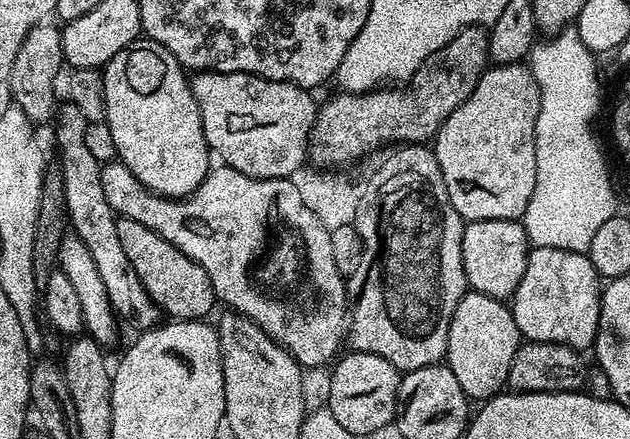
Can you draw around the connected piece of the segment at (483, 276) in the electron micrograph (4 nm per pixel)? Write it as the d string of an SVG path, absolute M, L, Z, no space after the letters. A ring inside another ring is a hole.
M479 219L467 222L462 232L462 268L466 274L467 284L473 290L493 299L509 300L524 277L531 250L532 244L527 239L526 228L521 222L512 219Z

